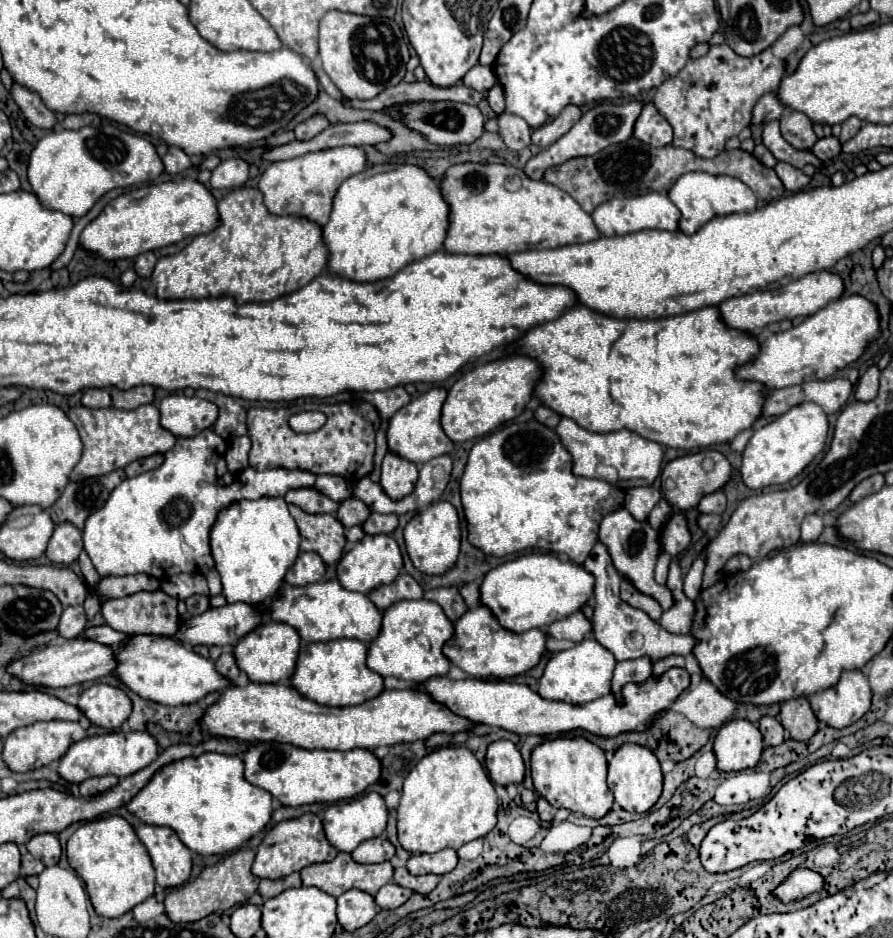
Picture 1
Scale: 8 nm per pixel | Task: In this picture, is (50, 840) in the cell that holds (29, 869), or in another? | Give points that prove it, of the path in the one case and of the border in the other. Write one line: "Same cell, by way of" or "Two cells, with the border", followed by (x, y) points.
Two cells, with the border (26, 847), (26, 849), (28, 849), (28, 851), (33, 856), (36, 856), (36, 859), (42, 861), (42, 863), (44, 863), (45, 866)

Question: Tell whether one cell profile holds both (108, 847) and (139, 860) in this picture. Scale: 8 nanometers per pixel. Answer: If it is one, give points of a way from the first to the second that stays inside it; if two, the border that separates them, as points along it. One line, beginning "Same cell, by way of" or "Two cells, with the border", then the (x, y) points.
Same cell, by way of (137, 858)

